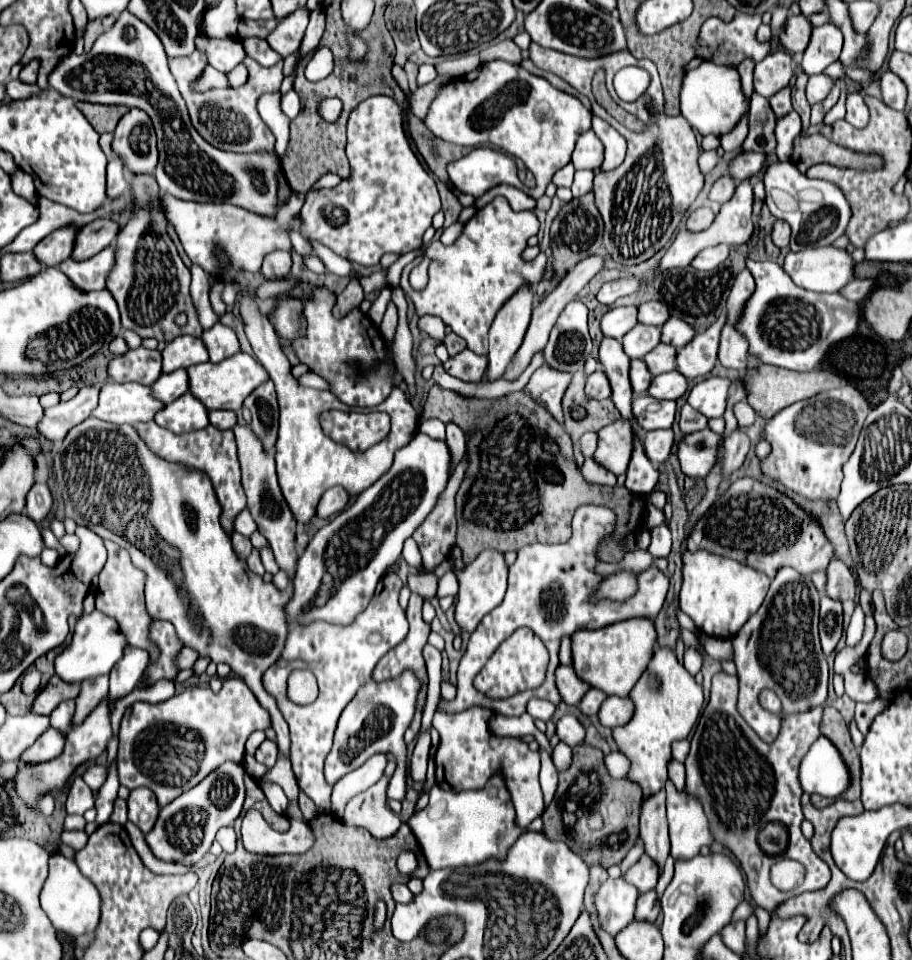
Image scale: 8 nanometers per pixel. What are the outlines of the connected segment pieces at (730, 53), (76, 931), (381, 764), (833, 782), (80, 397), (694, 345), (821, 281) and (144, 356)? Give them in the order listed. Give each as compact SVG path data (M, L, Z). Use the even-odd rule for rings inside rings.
M735 15L733 21L725 23L717 17L711 17L703 23L697 41L695 41L695 57L701 61L711 61L717 65L729 65L729 67L739 67L741 61L753 59L755 63L765 59L767 53L771 51L771 43L757 41L757 27L761 25L761 15Z
M53 853L49 857L49 877L41 889L41 907L51 919L53 927L71 937L93 933L99 923L99 905L101 899L93 881L87 879L71 859L63 857L61 853Z
M379 753L369 757L359 769L343 775L335 785L333 785L333 803L337 807L343 807L343 803L347 803L347 799L351 799L353 795L365 791L367 787L375 785L387 765L387 755Z
M823 735L811 745L811 751L799 765L799 783L805 793L819 793L823 797L839 797L849 783L849 773L839 759L839 751Z
M99 387L79 389L79 393L71 401L45 409L45 413L35 429L45 439L59 443L71 427L75 427L77 423L81 423L83 419L87 419L91 415L91 407L95 407L97 397L99 397Z
M724 310L705 333L695 335L685 347L681 347L677 351L675 371L685 375L687 379L707 375L717 363L717 347L719 347L721 330L726 321L727 313Z
M807 247L805 251L789 251L783 271L795 285L815 293L839 293L853 279L853 259L845 249Z
M145 347L127 351L109 361L107 373L109 379L117 383L135 381L141 385L151 385L161 375L161 353Z

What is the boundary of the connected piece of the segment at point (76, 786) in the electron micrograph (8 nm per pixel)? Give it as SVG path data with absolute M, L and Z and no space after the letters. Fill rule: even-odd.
M75 775L71 789L69 789L69 795L67 795L67 813L83 815L93 805L95 805L93 791L87 787L87 783L79 775Z

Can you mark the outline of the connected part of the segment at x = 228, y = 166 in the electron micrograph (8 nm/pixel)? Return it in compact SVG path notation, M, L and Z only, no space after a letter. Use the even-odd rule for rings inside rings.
M123 11L117 17L113 27L95 41L93 49L81 55L81 61L69 61L69 57L63 59L51 73L49 85L73 101L143 109L157 131L159 165L155 169L155 179L161 191L185 201L231 203L265 217L277 213L277 153L239 155L207 145L189 121L185 101L169 73L167 55L159 37L129 11Z

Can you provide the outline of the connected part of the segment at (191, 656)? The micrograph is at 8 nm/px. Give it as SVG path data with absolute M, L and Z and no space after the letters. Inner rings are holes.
M183 647L179 657L177 657L177 667L179 669L189 669L193 667L193 663L199 659L199 653L195 653L191 647Z

